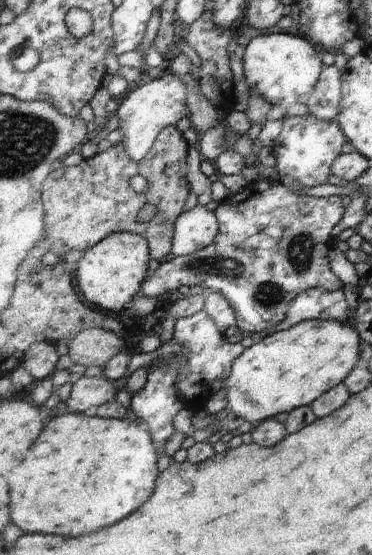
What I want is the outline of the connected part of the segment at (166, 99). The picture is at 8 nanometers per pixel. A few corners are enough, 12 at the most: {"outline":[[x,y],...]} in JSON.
{"outline":[[166,70],[117,112],[128,155],[142,161],[163,129],[190,116],[189,85]]}

